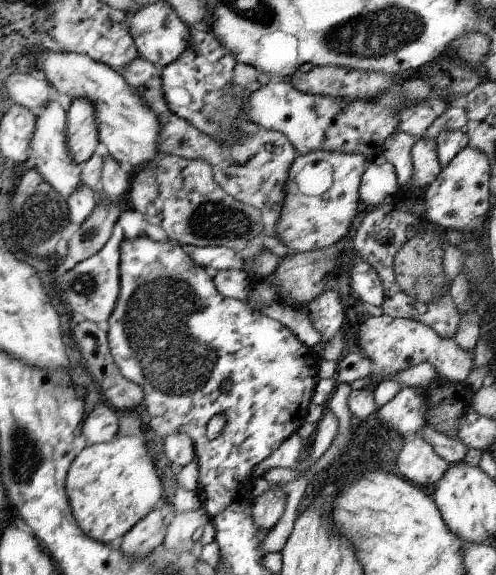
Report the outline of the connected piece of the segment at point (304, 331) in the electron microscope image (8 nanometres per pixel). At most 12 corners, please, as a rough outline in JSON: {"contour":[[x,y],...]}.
{"contour":[[275,303],[261,307],[261,315],[283,323],[307,347],[321,335],[299,309]]}

